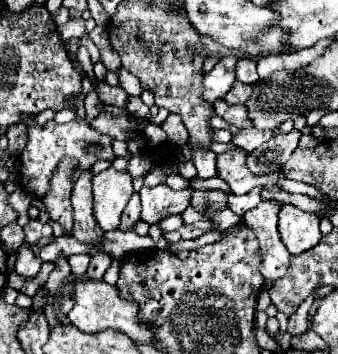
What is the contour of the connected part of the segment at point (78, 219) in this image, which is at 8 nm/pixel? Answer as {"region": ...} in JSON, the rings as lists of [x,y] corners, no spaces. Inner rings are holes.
{"region":[[[91,169],[83,171],[81,177],[73,183],[71,207],[73,207],[73,237],[83,243],[99,243],[103,229],[93,217],[93,197],[89,193],[93,173]]]}

